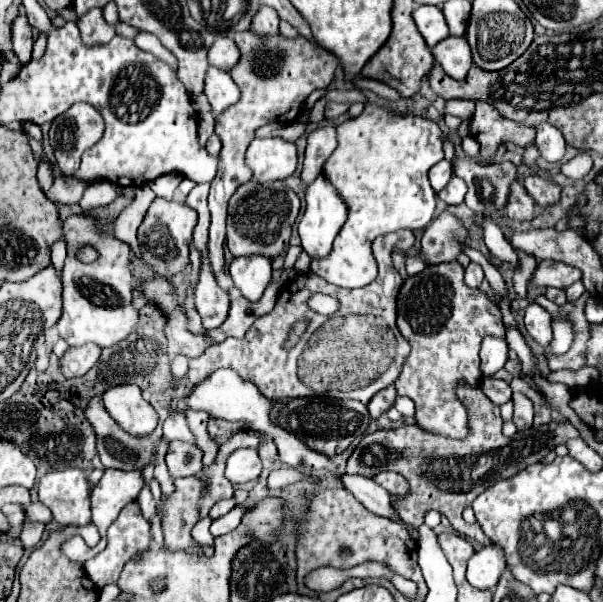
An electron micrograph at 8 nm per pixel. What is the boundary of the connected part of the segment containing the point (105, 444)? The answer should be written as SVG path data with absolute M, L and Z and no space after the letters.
M100 397L90 399L86 407L86 419L94 427L96 433L96 449L104 467L110 469L144 469L148 459L154 453L154 445L148 437L136 437L122 427L108 415Z

